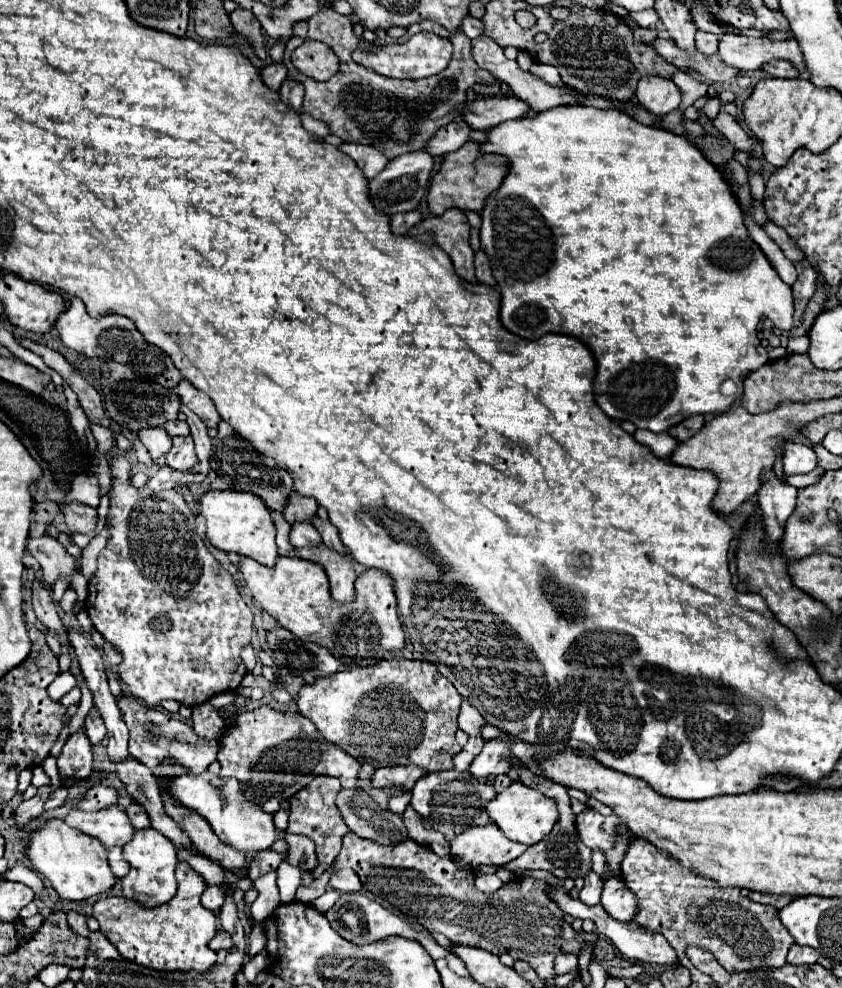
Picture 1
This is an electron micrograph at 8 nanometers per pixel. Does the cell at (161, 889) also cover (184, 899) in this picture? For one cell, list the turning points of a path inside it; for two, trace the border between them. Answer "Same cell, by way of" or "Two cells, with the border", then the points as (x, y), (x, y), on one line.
Two cells, with the border (123, 894), (128, 899), (136, 900), (146, 907), (163, 905), (176, 894), (177, 874), (175, 872), (179, 862)

